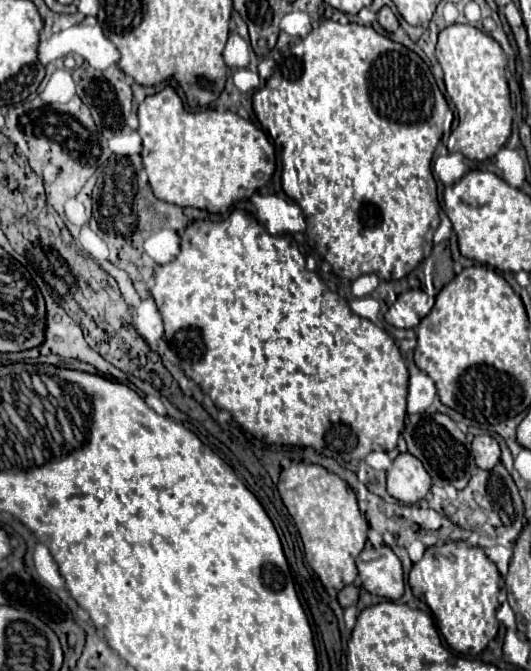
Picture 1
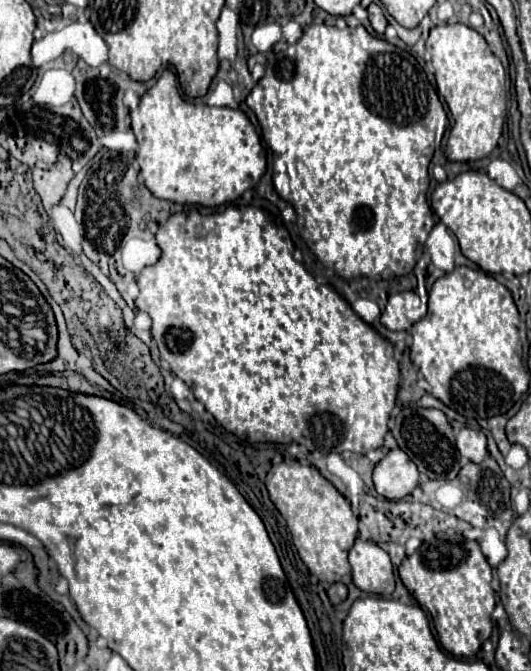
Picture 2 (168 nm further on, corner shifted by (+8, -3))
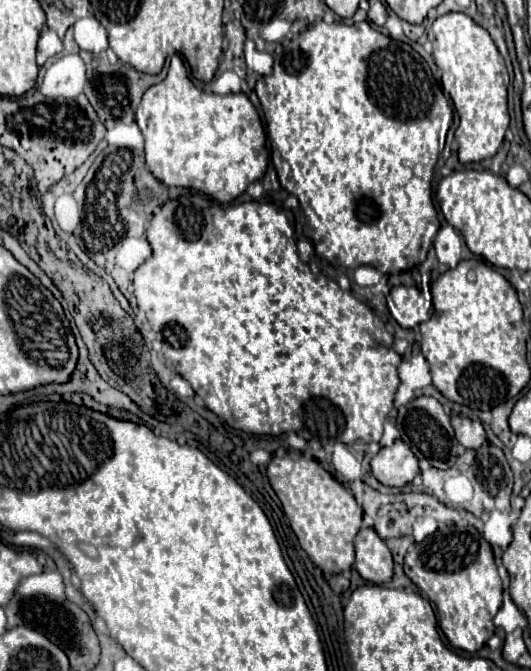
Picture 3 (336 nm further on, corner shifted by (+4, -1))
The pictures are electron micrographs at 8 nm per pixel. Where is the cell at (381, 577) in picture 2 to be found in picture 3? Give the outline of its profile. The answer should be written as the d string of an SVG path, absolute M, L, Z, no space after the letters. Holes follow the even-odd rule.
M362 528L356 534L354 546L356 546L354 568L358 570L358 574L366 582L388 584L394 576L394 564L392 554L384 544L384 540L372 528Z

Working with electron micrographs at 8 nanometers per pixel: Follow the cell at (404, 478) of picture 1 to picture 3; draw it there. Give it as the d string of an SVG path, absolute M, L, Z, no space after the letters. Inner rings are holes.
M396 440L388 448L380 448L380 452L370 462L374 478L392 488L402 488L414 480L418 470L418 458L412 450L402 442Z

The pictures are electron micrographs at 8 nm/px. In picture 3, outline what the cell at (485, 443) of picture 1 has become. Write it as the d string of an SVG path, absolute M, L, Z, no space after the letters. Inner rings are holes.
M454 416L452 418L452 426L454 426L454 432L456 432L456 440L464 448L478 450L484 444L484 440L486 440L486 432L484 432L484 426L482 426L480 420Z

